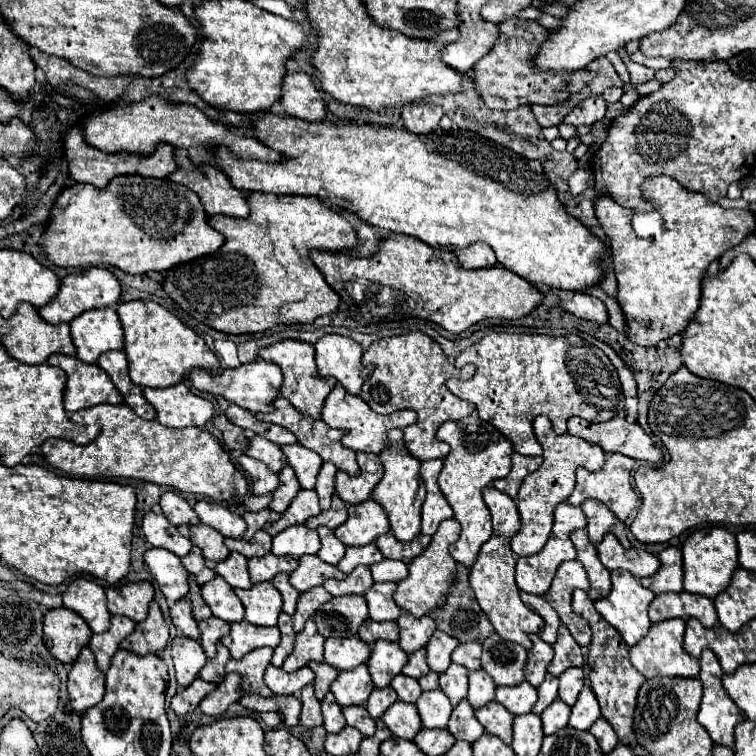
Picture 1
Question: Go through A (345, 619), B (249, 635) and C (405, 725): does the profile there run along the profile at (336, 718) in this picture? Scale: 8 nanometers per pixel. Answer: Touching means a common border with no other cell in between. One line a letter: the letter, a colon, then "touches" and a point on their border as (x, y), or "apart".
A: apart
B: apart
C: apart

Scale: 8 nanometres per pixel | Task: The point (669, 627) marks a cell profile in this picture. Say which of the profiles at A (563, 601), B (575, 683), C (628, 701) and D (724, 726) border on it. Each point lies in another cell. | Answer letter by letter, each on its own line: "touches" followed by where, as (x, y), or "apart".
A: apart
B: apart
C: touches (633, 665)
D: touches (699, 667)

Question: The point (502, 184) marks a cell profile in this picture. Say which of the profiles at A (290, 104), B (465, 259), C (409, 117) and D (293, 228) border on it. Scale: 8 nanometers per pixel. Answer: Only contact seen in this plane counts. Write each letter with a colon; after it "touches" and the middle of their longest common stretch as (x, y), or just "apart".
A: touches (306, 120)
B: touches (484, 244)
C: touches (418, 133)
D: touches (293, 194)

